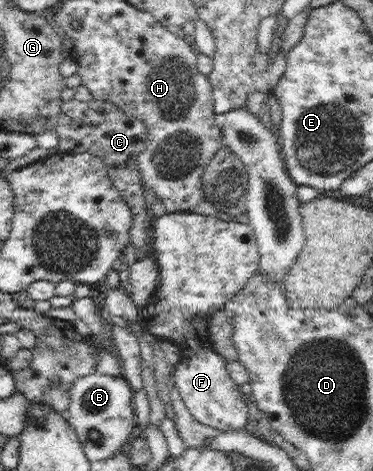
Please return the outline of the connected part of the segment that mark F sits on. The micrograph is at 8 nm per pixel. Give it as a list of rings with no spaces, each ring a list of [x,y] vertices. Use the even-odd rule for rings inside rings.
[[[159,211],[153,226],[153,253],[159,266],[159,284],[155,297],[139,313],[145,331],[160,339],[173,340],[181,349],[182,360],[173,370],[174,385],[191,415],[199,423],[223,431],[244,428],[249,421],[246,401],[240,385],[237,385],[227,369],[227,361],[212,349],[209,341],[211,313],[222,309],[235,297],[251,276],[259,269],[258,251],[253,227],[242,219],[223,221],[216,216],[203,216],[194,212],[165,213]]]

